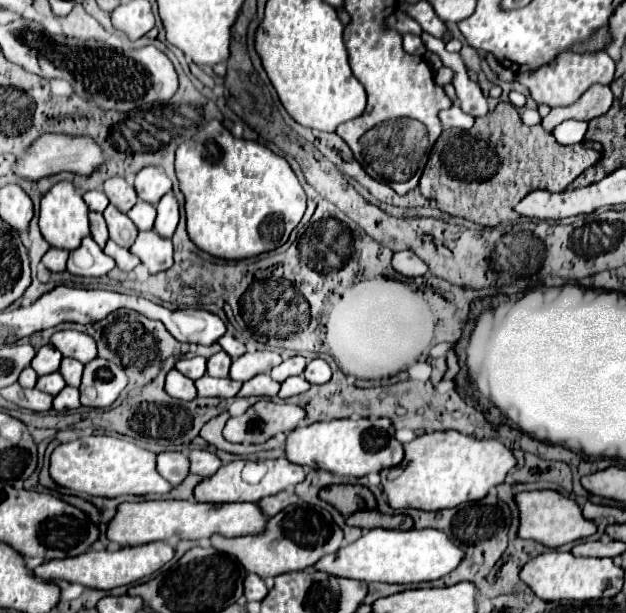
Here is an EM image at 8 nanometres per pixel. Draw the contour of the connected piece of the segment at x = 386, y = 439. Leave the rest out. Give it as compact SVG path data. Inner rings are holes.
M335 419L299 427L287 437L285 453L291 463L347 477L363 477L371 471L397 467L405 455L403 445L395 439L395 429L389 419Z

